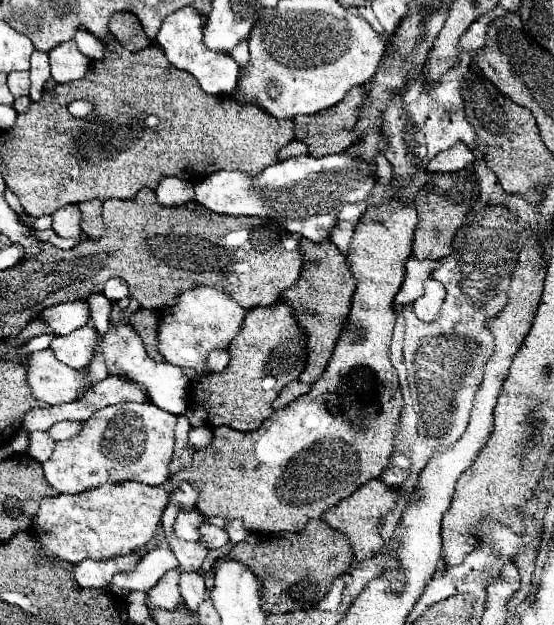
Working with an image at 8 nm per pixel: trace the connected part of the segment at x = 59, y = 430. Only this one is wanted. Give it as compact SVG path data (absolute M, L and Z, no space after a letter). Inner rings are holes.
M59 421L49 429L49 435L55 441L63 441L63 439L71 439L71 437L79 435L81 427L83 427L83 423L79 423L79 421Z

